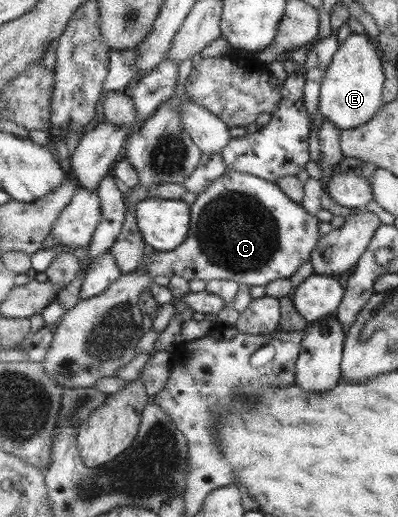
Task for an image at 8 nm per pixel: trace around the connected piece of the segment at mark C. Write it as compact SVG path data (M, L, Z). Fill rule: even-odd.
M232 170L198 194L196 202L191 205L191 222L184 244L176 250L165 253L157 251L153 256L145 258L140 271L150 273L152 280L156 276L171 279L180 275L189 281L230 279L250 287L266 286L279 279L292 278L306 260L311 260L312 252L322 237L320 220L306 210L304 205L292 200L278 183Z

